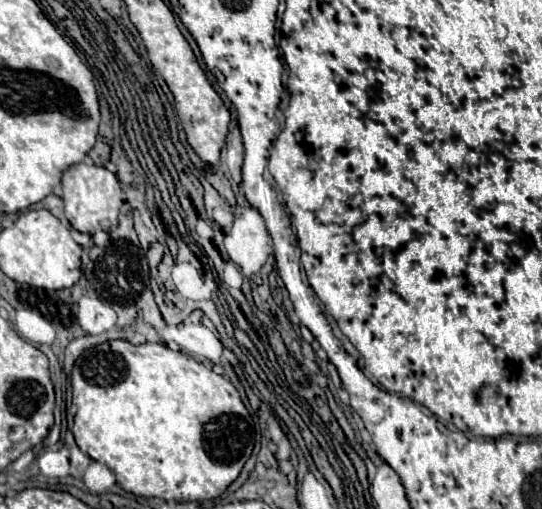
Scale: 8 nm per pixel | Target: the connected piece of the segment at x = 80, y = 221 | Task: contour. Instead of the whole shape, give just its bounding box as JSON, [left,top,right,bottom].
[63,163,123,235]

